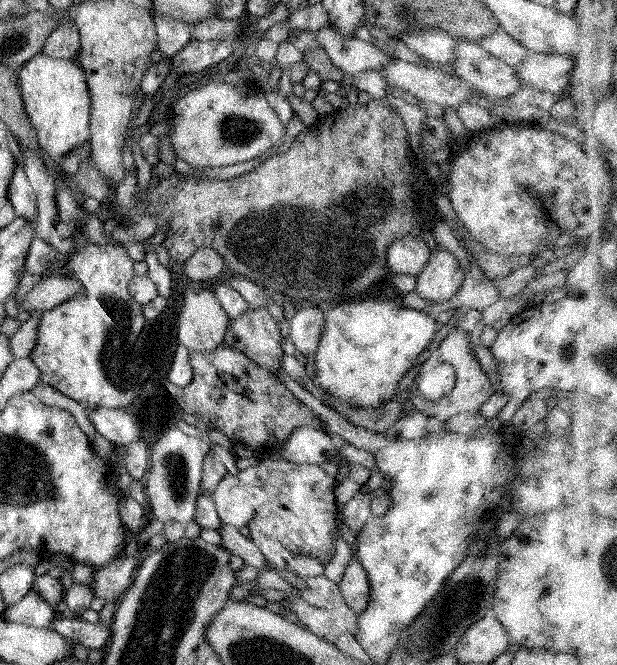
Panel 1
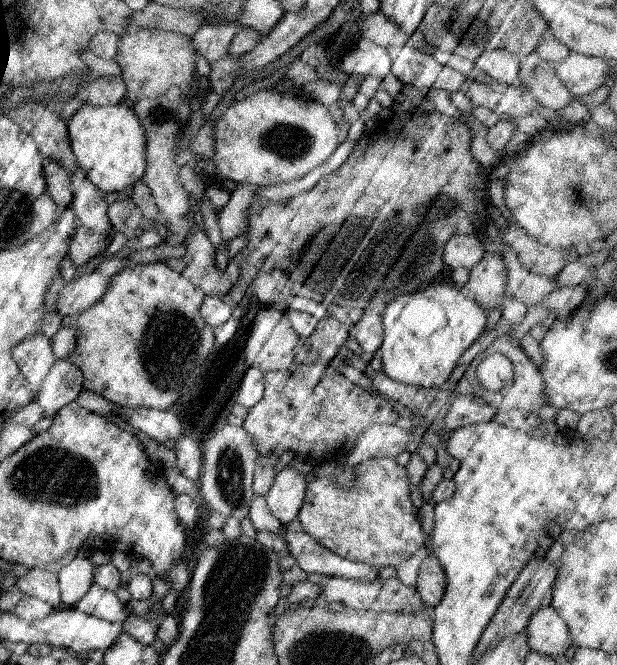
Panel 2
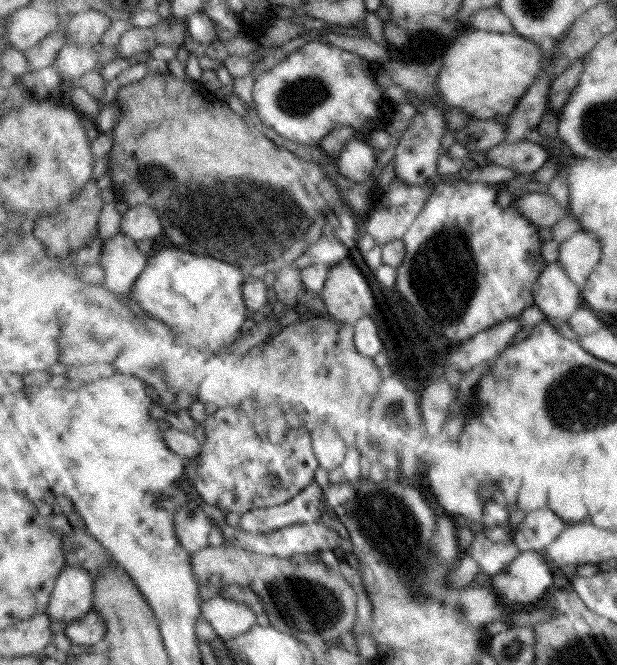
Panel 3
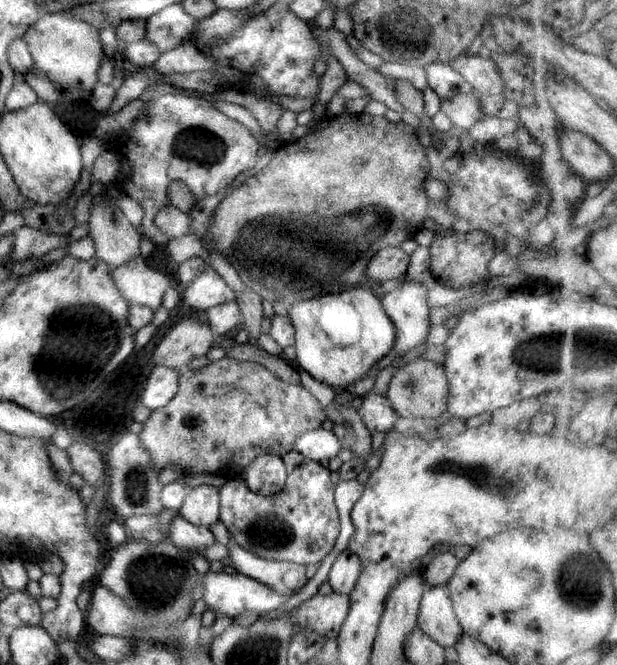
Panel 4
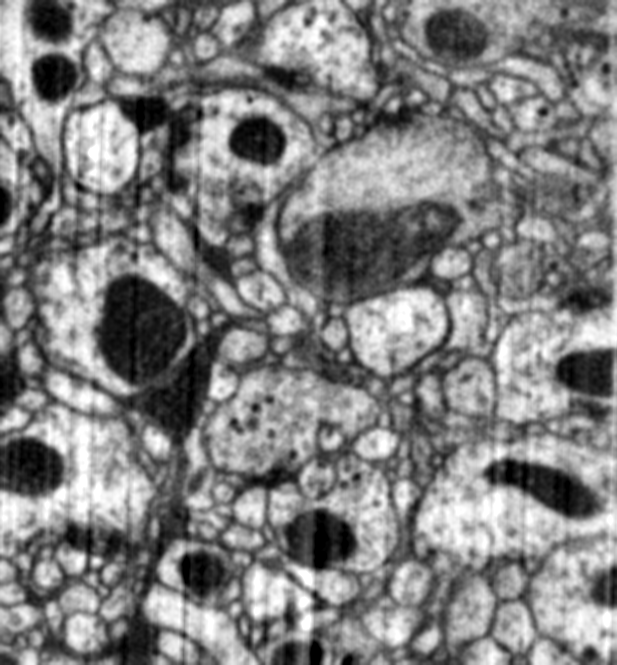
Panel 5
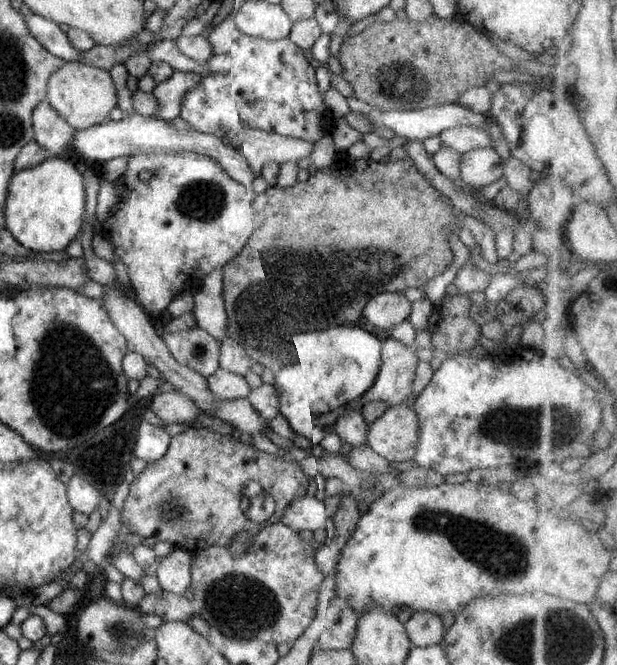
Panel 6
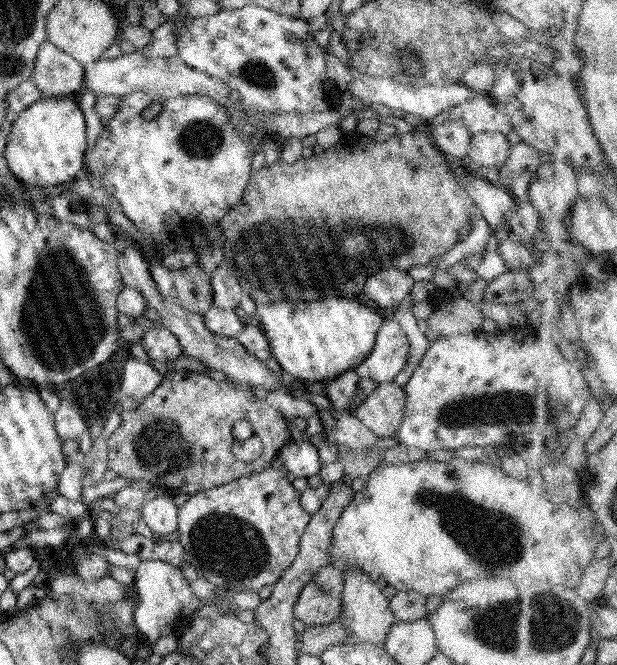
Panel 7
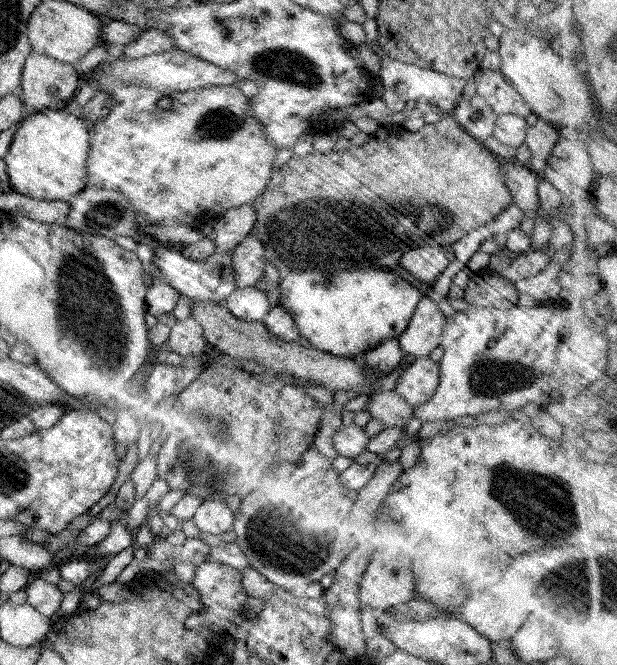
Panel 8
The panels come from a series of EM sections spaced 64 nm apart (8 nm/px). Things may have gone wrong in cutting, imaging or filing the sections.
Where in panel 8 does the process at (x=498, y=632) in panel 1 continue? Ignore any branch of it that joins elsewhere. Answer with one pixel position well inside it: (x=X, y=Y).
(x=499, y=615)

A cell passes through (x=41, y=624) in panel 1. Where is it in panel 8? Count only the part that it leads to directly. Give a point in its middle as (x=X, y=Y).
(x=45, y=597)

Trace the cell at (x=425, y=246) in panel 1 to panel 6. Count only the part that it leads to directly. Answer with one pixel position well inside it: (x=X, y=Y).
(x=389, y=310)

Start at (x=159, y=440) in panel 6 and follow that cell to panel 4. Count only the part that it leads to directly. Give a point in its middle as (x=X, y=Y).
(x=160, y=389)

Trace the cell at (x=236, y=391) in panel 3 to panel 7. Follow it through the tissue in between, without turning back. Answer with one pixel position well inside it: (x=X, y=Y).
(x=304, y=461)

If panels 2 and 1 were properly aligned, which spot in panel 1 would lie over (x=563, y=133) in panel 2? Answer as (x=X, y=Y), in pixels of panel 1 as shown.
(x=518, y=134)

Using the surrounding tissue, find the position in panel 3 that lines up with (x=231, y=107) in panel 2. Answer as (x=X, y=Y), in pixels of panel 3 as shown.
(x=343, y=50)

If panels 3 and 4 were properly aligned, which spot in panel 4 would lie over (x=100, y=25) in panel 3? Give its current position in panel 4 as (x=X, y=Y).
(x=427, y=73)

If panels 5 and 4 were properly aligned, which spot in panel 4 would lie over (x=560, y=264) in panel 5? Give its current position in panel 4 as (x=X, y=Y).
(x=506, y=254)

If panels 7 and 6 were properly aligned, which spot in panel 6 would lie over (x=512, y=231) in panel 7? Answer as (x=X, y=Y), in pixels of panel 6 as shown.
(x=511, y=251)

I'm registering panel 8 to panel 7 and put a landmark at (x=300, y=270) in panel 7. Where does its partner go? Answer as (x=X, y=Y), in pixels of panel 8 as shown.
(x=333, y=246)

